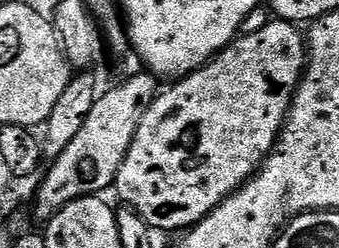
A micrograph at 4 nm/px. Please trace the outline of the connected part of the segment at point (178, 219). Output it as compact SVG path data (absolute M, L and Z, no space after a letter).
M274 20L268 26L263 26L260 30L255 30L252 34L244 33L235 39L230 46L227 46L221 53L216 54L207 65L195 70L186 78L180 78L167 91L160 93L151 107L145 112L141 124L137 128L137 136L121 164L121 168L115 177L113 187L114 193L119 193L124 198L126 205L130 209L137 211L145 221L151 225L152 231L159 230L180 230L186 232L195 226L202 218L207 217L213 208L217 208L221 203L234 194L251 178L254 178L259 167L267 161L267 155L275 148L283 129L284 122L287 121L288 113L291 109L291 100L299 89L299 82L303 78L303 71L307 69L307 38L298 25L293 22Z

